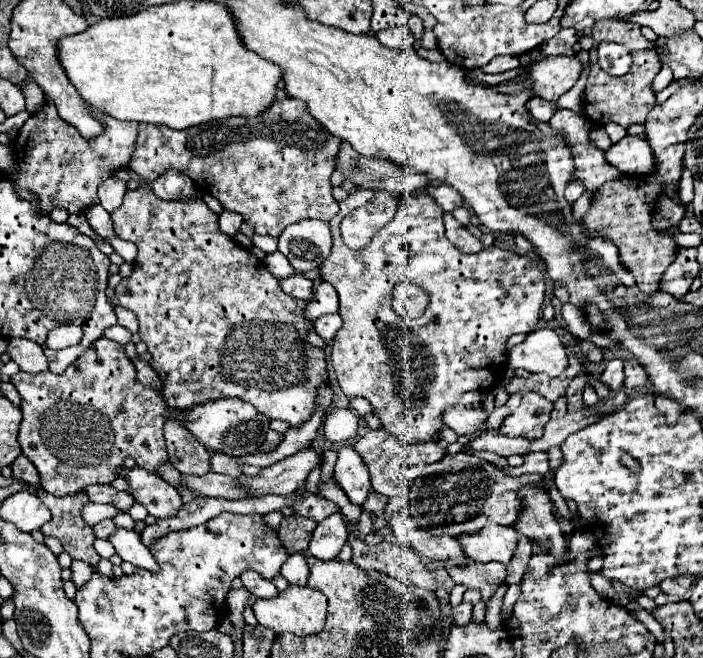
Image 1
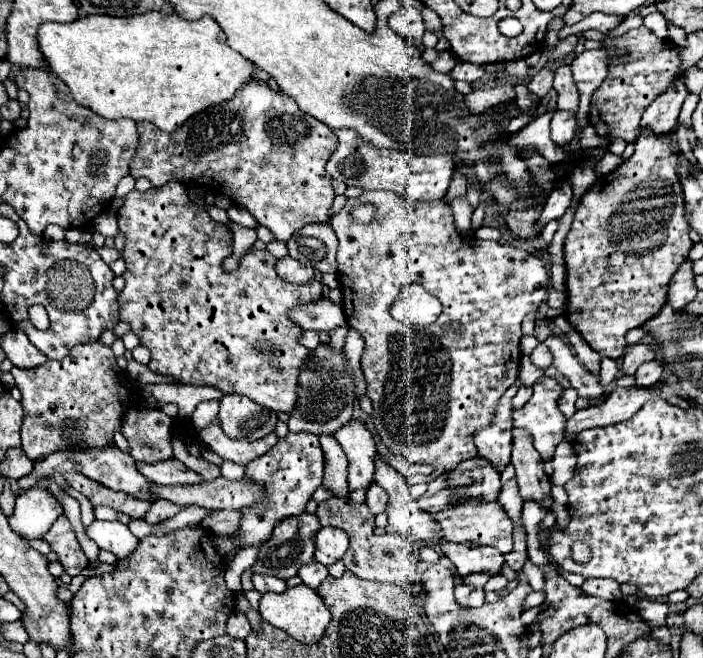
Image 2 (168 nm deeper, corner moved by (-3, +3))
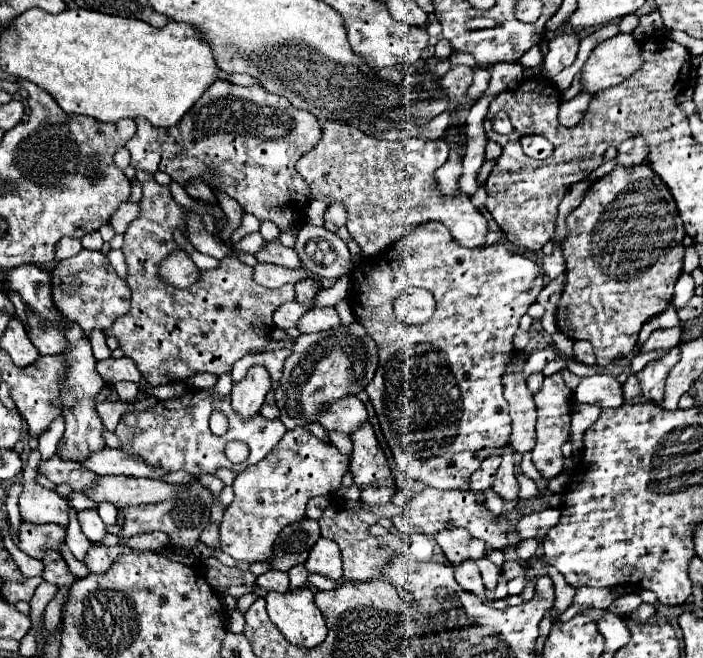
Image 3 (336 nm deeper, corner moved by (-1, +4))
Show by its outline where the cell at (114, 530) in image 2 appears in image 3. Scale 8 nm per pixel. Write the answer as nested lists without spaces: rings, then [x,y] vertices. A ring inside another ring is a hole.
[[[84,509],[78,511],[78,523],[82,533],[90,539],[90,541],[100,541],[106,535],[106,525],[102,523],[100,515],[96,509]]]

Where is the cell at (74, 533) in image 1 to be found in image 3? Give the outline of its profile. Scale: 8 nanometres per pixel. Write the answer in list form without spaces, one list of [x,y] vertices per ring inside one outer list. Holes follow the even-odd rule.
[[[22,521],[18,533],[18,549],[32,559],[42,559],[44,549],[60,549],[60,545],[64,545],[64,537],[66,529],[60,525],[30,525],[28,521]]]

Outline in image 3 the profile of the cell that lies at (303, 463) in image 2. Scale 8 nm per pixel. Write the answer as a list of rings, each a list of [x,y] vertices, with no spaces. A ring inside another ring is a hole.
[[[306,427],[286,431],[286,435],[280,439],[280,443],[260,463],[250,465],[246,471],[242,471],[236,477],[236,481],[232,485],[236,497],[234,497],[232,505],[224,511],[224,519],[220,523],[222,551],[232,555],[236,561],[246,561],[246,563],[270,561],[280,529],[304,519],[306,517],[306,503],[312,497],[330,495],[330,493],[338,491],[342,477],[348,471],[348,461],[350,461],[348,455],[344,455],[344,453],[340,455],[340,451],[332,443],[314,437]]]

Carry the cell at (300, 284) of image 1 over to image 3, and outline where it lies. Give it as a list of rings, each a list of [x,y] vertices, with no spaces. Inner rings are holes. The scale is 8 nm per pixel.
[[[278,239],[266,241],[264,247],[256,253],[256,259],[260,263],[272,263],[272,265],[282,265],[282,267],[290,267],[290,269],[300,267],[300,259],[294,253],[294,249],[284,247]]]

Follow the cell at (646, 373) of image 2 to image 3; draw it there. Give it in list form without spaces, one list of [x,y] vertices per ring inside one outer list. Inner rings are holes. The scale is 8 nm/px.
[[[674,347],[666,357],[662,357],[660,361],[648,363],[640,373],[636,373],[636,377],[640,381],[640,387],[642,387],[642,393],[648,401],[654,401],[656,405],[662,405],[666,377],[678,361],[680,361],[680,351],[678,351],[678,347]]]

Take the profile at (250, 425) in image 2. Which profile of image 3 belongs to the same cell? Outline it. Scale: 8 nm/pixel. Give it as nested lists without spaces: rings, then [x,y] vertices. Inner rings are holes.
[[[252,365],[246,377],[232,387],[232,407],[244,419],[256,415],[264,403],[266,393],[272,389],[272,379],[266,367]]]

